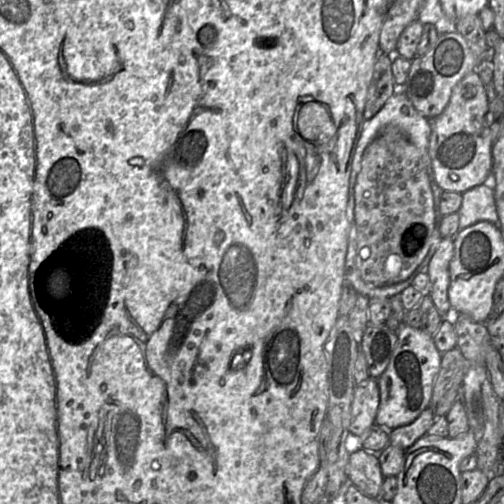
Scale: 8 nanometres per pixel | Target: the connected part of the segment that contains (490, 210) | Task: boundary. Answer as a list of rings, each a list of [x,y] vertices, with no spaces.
[[[484,183],[462,193],[462,204],[458,210],[459,230],[480,221],[499,226],[494,189]]]

